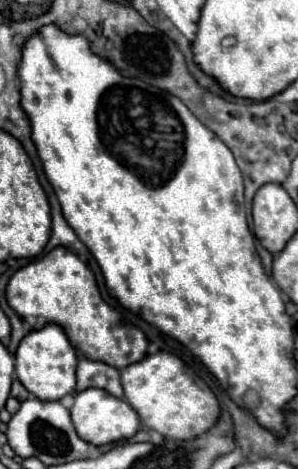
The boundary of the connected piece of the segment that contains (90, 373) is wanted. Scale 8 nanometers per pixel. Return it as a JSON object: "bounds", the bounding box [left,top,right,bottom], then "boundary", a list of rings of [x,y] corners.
{"bounds":[77,359,123,397],"boundary":[[[81,359],[79,367],[77,367],[77,391],[89,389],[91,385],[95,385],[99,389],[107,389],[109,393],[115,393],[115,397],[123,397],[119,369],[103,363],[103,361]]]}

